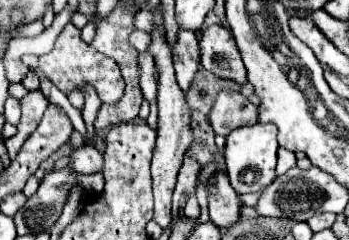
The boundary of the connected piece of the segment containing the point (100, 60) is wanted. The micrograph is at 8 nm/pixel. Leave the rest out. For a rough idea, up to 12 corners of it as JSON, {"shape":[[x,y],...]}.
{"shape":[[72,23],[40,69],[64,93],[92,83],[104,103],[124,93],[118,65]]}

